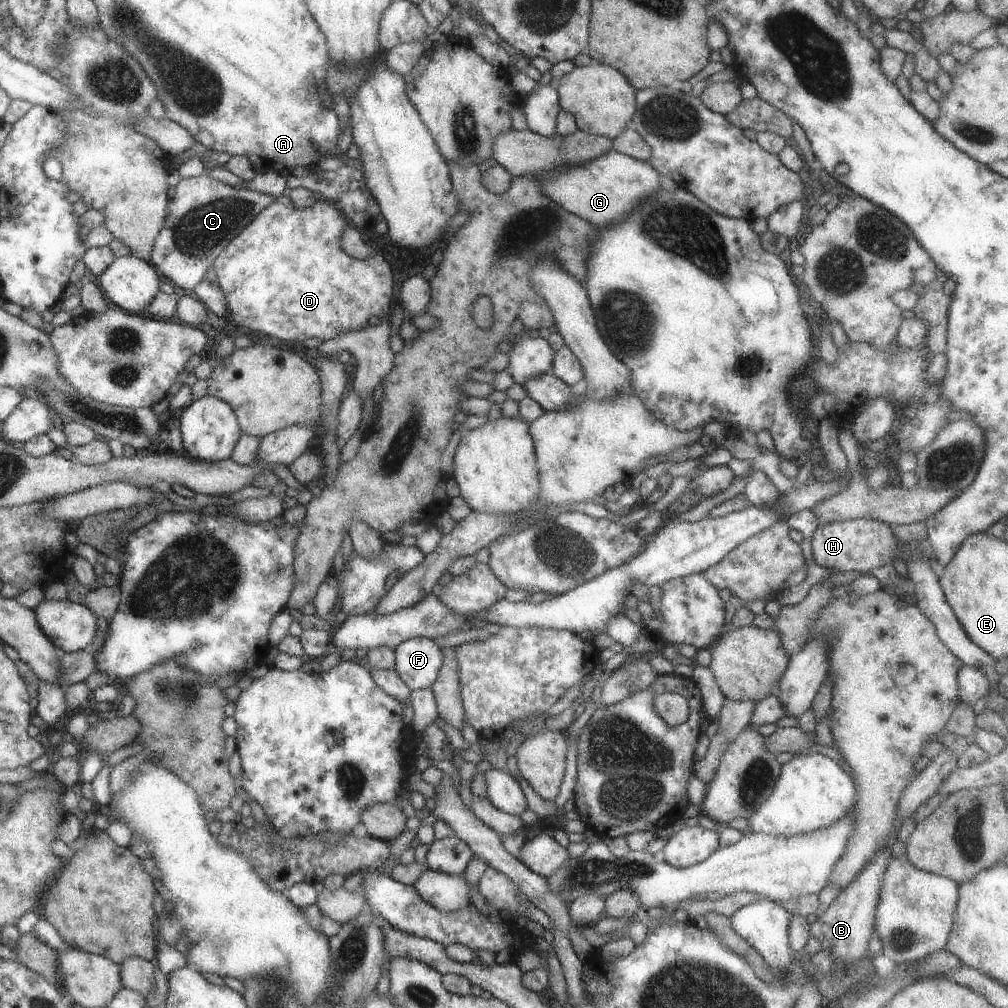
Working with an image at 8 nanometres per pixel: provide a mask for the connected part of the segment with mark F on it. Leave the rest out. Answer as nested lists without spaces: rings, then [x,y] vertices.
[[[411,637],[394,649],[393,670],[411,692],[433,684],[442,663],[440,648],[433,639]]]

